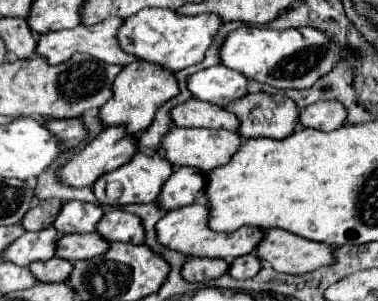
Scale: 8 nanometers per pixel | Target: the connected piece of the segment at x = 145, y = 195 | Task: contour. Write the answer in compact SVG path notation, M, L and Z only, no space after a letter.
M137 153L127 165L105 173L93 183L93 193L103 205L129 205L129 203L151 203L157 201L161 189L169 175L173 173L173 165L165 161L159 153Z

